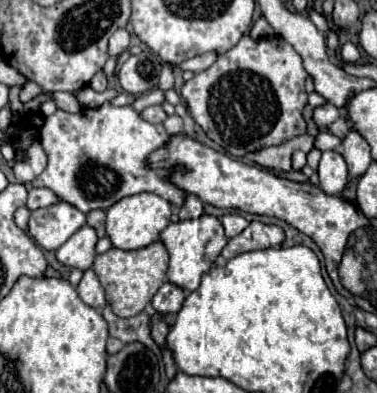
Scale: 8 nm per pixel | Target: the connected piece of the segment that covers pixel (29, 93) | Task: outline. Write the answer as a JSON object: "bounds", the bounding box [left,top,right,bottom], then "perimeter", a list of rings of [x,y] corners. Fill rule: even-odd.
{"bounds":[19,81,45,103],"perimeter":[[[27,81],[19,94],[22,103],[26,103],[45,91],[33,81]]]}

